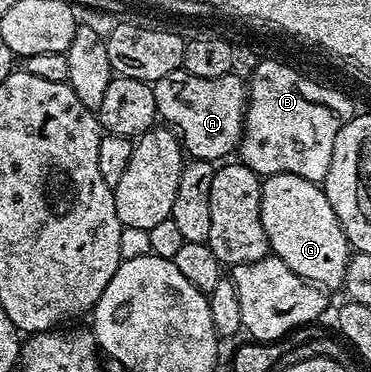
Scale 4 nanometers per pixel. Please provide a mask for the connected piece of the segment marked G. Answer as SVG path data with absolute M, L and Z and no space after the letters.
M269 174L262 179L262 183L261 224L265 228L270 253L285 260L285 264L289 264L289 268L293 268L293 272L297 272L297 276L301 276L306 282L322 284L324 287L342 287L346 280L347 266L353 255L353 247L337 220L337 212L329 208L329 200L322 185L292 174Z

